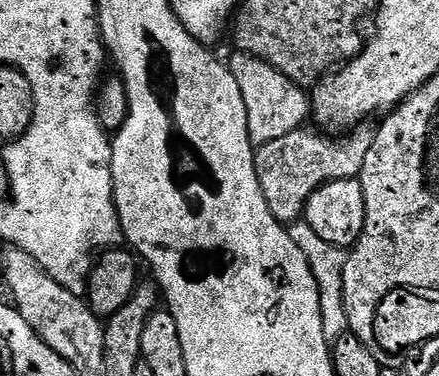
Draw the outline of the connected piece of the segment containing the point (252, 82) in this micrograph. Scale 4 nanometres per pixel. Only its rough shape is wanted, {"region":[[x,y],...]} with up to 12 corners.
{"region":[[238,51],[228,64],[257,147],[301,128],[307,90]]}

